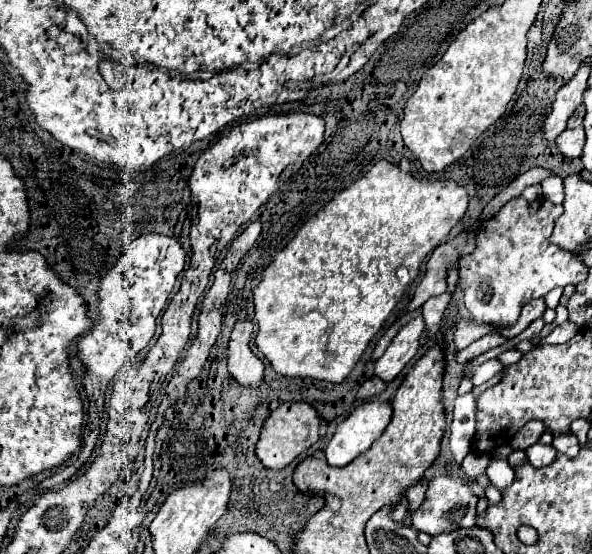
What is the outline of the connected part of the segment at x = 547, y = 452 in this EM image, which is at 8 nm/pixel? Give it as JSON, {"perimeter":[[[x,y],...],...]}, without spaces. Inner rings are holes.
{"perimeter":[[[541,443],[531,445],[525,453],[527,453],[527,459],[529,459],[529,463],[531,463],[533,467],[545,467],[545,465],[551,465],[551,463],[557,459],[555,447],[541,445]]]}

